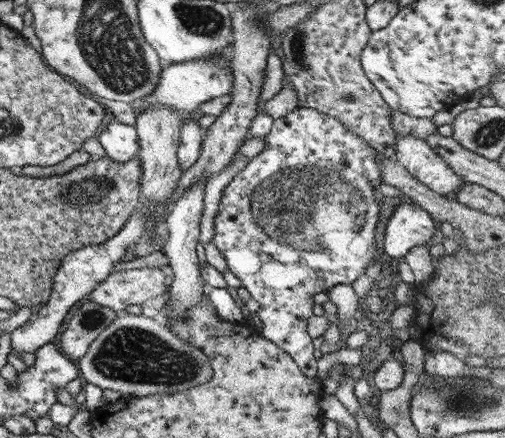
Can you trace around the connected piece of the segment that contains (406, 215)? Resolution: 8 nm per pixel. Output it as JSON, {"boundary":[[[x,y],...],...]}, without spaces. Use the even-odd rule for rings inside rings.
{"boundary":[[[408,199],[395,208],[385,229],[385,252],[396,261],[411,248],[433,240],[436,221],[423,208]]]}

